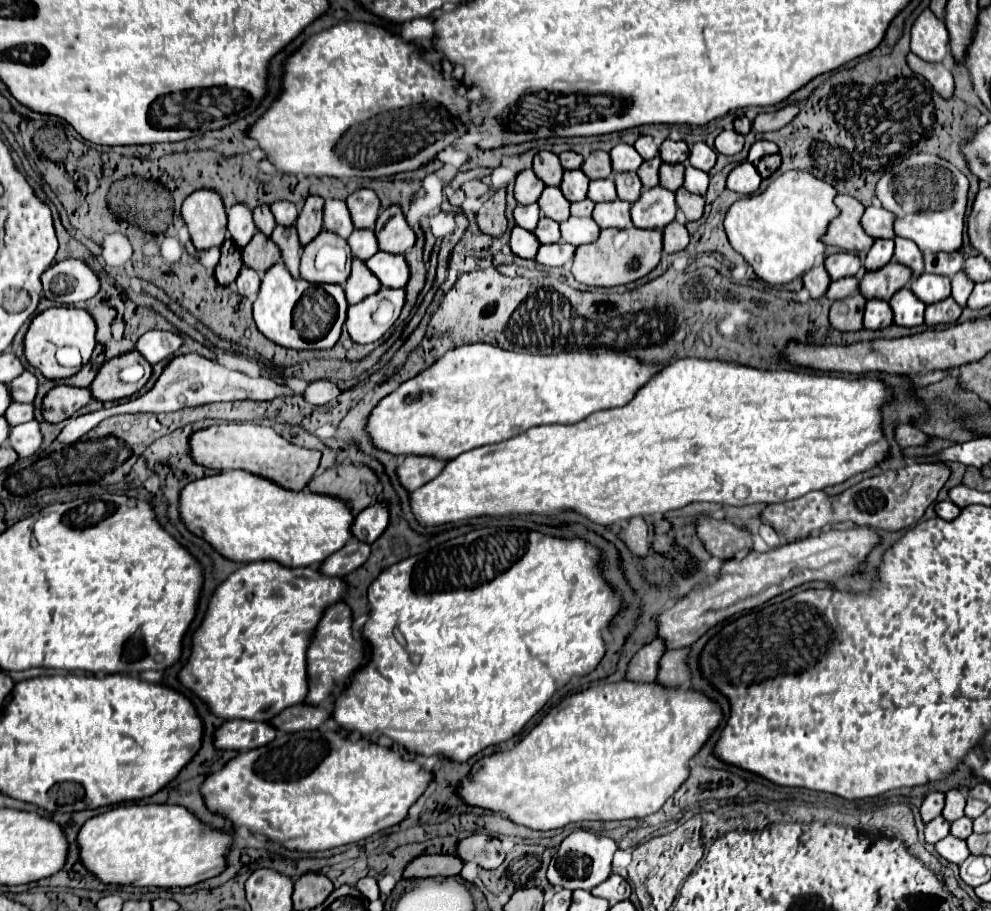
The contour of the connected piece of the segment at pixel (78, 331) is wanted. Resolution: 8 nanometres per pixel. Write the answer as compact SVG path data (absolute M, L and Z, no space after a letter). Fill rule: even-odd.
M71 306L49 308L33 318L33 322L25 334L25 358L29 364L39 368L51 380L69 378L69 376L73 376L73 374L69 374L69 370L73 370L73 368L65 368L57 362L57 358L55 358L57 350L63 346L75 346L81 350L83 362L87 364L91 360L93 348L97 346L95 334L97 334L97 324L95 324L93 316L89 316L89 312L85 312L83 308L71 308Z

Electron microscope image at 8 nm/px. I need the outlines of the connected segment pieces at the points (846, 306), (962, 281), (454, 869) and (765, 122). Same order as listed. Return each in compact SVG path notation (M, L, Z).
M855 292L853 296L845 300L837 300L831 306L829 312L829 322L835 330L841 332L851 332L851 330L861 330L863 328L863 312L865 312L865 296L861 292Z
M957 272L957 276L951 278L951 296L957 300L957 304L965 306L973 286L975 284L969 280L969 276L965 276L965 272Z
M417 856L413 858L403 872L403 878L427 878L427 876L457 876L463 868L463 862L457 856Z
M789 106L783 108L779 112L767 112L767 114L759 114L753 120L753 130L755 132L773 132L777 128L783 128L785 124L789 124L793 120L793 116L799 112L799 106Z

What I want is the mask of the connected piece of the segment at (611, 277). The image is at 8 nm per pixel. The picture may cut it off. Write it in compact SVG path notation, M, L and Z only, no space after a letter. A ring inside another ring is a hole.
M631 226L625 230L607 228L607 232L601 230L601 236L597 238L597 242L577 248L573 258L573 268L571 268L577 282L587 286L605 286L605 288L619 286L619 284L627 284L643 278L659 264L661 252L663 252L661 230L641 230Z

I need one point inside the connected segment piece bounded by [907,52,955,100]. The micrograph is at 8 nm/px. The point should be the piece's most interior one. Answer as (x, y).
(942, 80)

